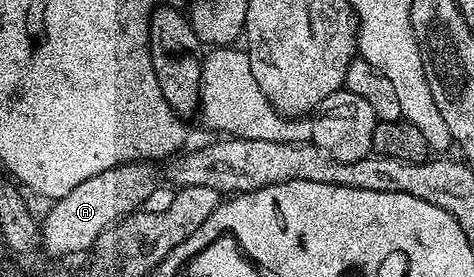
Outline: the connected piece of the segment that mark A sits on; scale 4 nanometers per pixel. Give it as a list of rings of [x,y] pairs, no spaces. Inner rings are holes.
[[[145,161],[118,165],[109,171],[101,171],[101,175],[85,179],[81,187],[73,187],[69,195],[58,198],[52,204],[55,206],[41,217],[41,245],[45,253],[47,251],[51,257],[63,257],[66,253],[90,250],[106,229],[129,214],[142,210],[145,199],[153,195],[156,185],[161,181],[153,166],[154,164]]]

